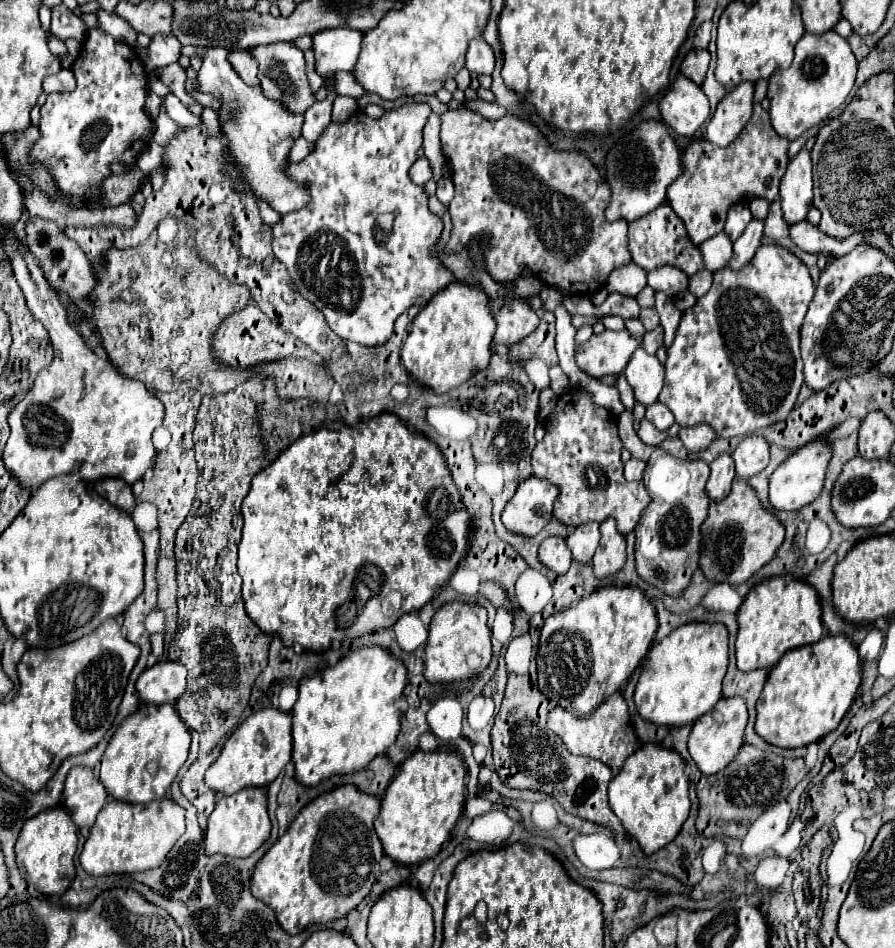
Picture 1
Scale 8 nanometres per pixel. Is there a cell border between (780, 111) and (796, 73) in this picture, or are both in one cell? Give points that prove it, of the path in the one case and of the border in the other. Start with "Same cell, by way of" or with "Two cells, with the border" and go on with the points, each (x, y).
Same cell, by way of (789, 93)

